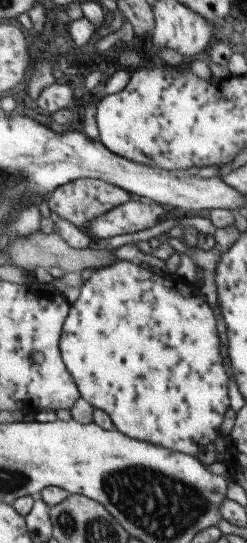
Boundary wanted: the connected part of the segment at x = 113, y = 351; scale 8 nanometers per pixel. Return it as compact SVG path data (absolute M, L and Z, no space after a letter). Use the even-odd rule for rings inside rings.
M116 261L108 267L95 269L91 278L84 282L80 288L81 294L72 304L68 319L65 323L65 330L61 339L61 352L69 372L73 374L78 389L81 390L81 397L88 400L94 409L102 410L112 422L112 425L120 433L132 438L156 444L167 450L174 450L188 456L196 456L204 446L213 444L216 437L220 435L220 425L226 409L229 408L227 396L228 378L220 356L218 334L216 331L215 318L211 309L201 296L198 288L191 286L184 279L174 273L158 275L139 265L131 264L129 261Z

